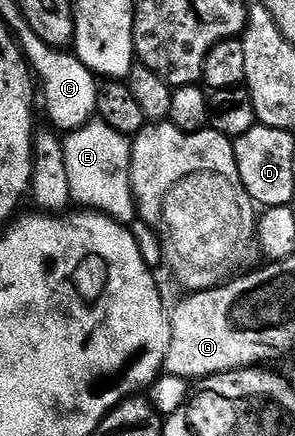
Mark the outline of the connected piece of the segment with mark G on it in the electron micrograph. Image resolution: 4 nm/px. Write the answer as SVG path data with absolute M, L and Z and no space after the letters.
M246 278L232 282L228 288L211 288L208 292L195 292L187 296L175 309L170 309L171 337L169 350L163 363L169 375L214 377L218 373L238 370L245 366L245 348L241 348L241 332L233 330L229 318L241 306L241 302L257 298L256 279L251 283Z

